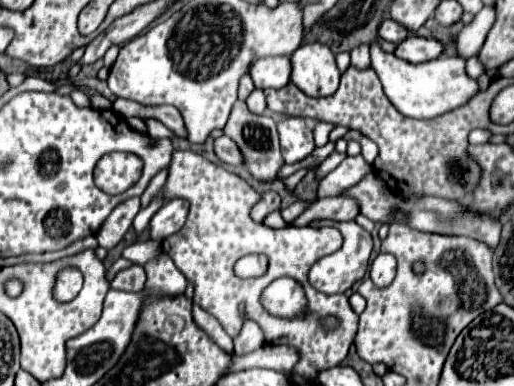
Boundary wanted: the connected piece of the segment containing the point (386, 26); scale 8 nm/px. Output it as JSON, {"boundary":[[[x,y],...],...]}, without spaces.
{"boundary":[[[386,19],[386,21],[382,21],[382,25],[378,27],[378,37],[384,39],[384,41],[398,43],[398,41],[402,41],[402,39],[408,37],[408,31],[406,31],[402,25],[394,23],[392,19]]]}

